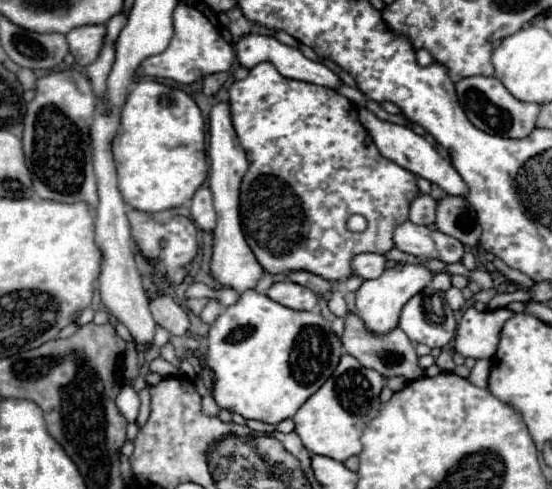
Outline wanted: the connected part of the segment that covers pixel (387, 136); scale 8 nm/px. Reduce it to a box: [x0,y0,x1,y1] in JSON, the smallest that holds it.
[360,108,468,196]

